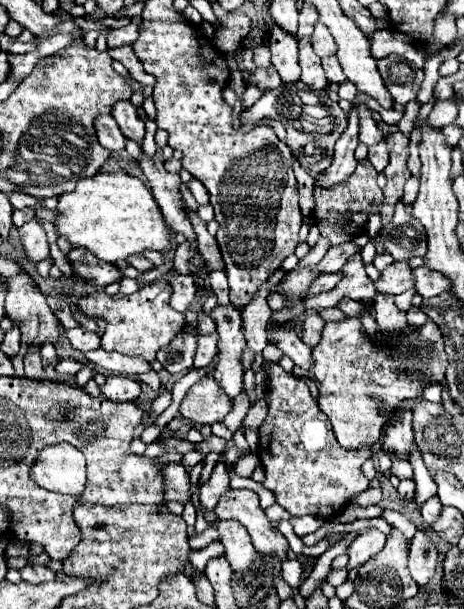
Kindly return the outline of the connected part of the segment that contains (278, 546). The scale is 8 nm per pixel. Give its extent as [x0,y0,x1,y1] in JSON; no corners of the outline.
[215,488,289,560]

